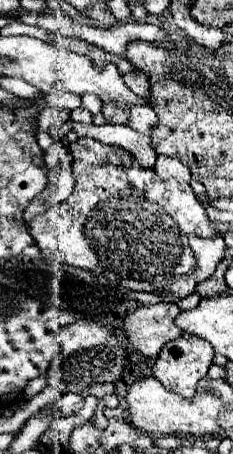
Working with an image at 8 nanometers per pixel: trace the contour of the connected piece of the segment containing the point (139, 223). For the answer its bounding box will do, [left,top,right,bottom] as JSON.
[29,138,217,292]

